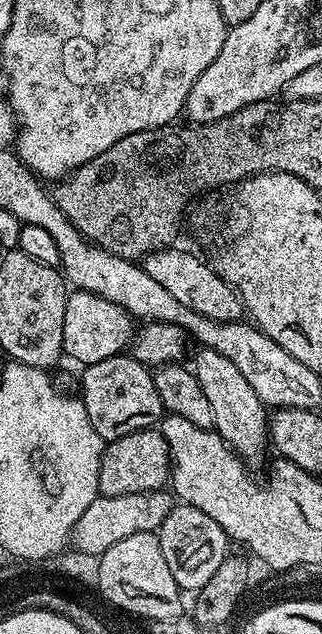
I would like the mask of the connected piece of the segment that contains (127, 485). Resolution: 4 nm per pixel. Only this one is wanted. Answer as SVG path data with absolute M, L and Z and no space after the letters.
M159 429L130 432L130 436L122 436L117 442L105 445L100 464L96 467L96 489L103 496L122 496L130 492L154 492L165 489L170 482L172 458L168 454L168 445Z

